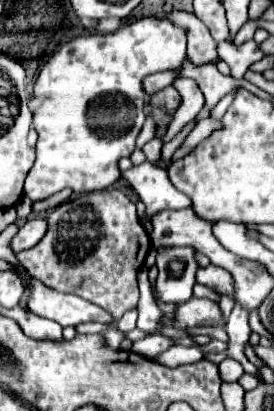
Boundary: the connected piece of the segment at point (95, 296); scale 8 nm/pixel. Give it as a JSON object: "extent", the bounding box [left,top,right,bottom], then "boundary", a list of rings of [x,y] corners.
{"extent":[17,189,149,321],"boundary":[[[105,189],[85,193],[53,209],[47,217],[47,235],[35,247],[21,251],[17,259],[47,287],[79,295],[119,321],[123,313],[137,307],[137,273],[149,247],[149,235],[137,217],[133,199],[121,191]]]}

